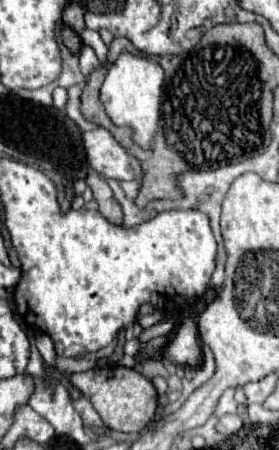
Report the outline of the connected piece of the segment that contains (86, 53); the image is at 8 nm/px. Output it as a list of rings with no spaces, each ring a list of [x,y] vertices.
[[[83,46],[83,48],[81,48],[79,64],[81,64],[81,72],[83,72],[83,74],[91,74],[93,70],[101,68],[101,66],[99,66],[99,60],[97,60],[97,56],[95,56],[95,50],[93,50],[91,46]]]

